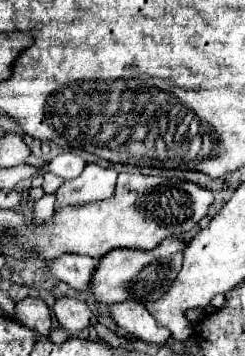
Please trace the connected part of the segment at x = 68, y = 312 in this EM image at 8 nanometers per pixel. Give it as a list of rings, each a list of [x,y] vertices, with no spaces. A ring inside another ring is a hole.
[[[59,298],[53,306],[53,312],[55,312],[59,324],[69,334],[81,332],[97,322],[91,308],[83,300],[77,300],[77,298]]]

